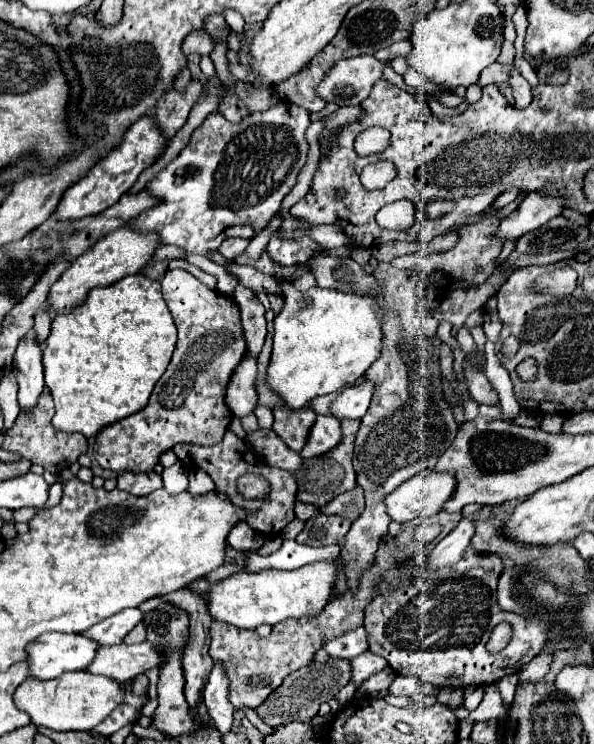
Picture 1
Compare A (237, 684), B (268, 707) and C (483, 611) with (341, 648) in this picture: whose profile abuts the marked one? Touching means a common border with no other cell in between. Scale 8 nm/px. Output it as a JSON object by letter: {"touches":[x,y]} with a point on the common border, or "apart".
{"A":{"touches":[340,636]},"B":{"touches":[340,657]},"C":{"touches":[367,636]}}

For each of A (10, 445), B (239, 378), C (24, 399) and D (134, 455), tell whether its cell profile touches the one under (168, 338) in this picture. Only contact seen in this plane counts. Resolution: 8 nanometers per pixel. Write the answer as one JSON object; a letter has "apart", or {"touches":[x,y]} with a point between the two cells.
{"A":{"touches":[52,418]},"B":"apart","C":{"touches":[43,366]},"D":{"touches":[165,369]}}

